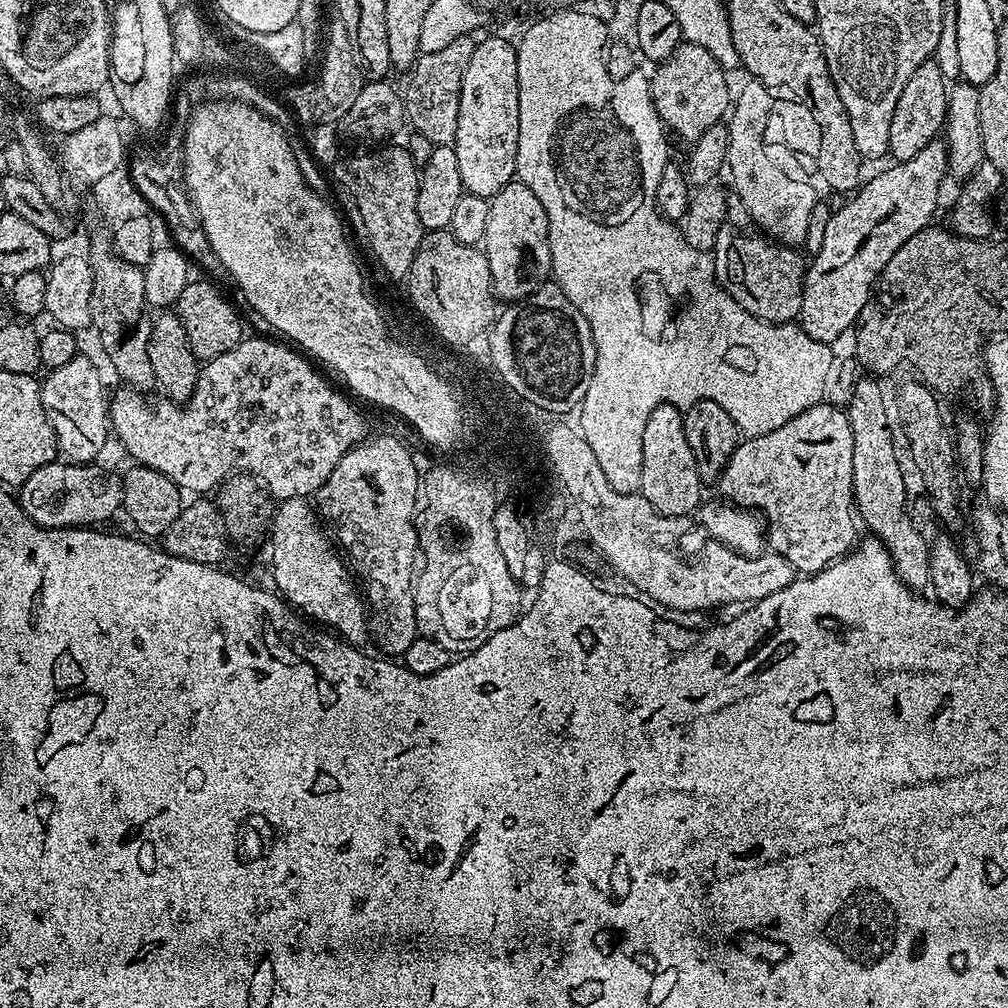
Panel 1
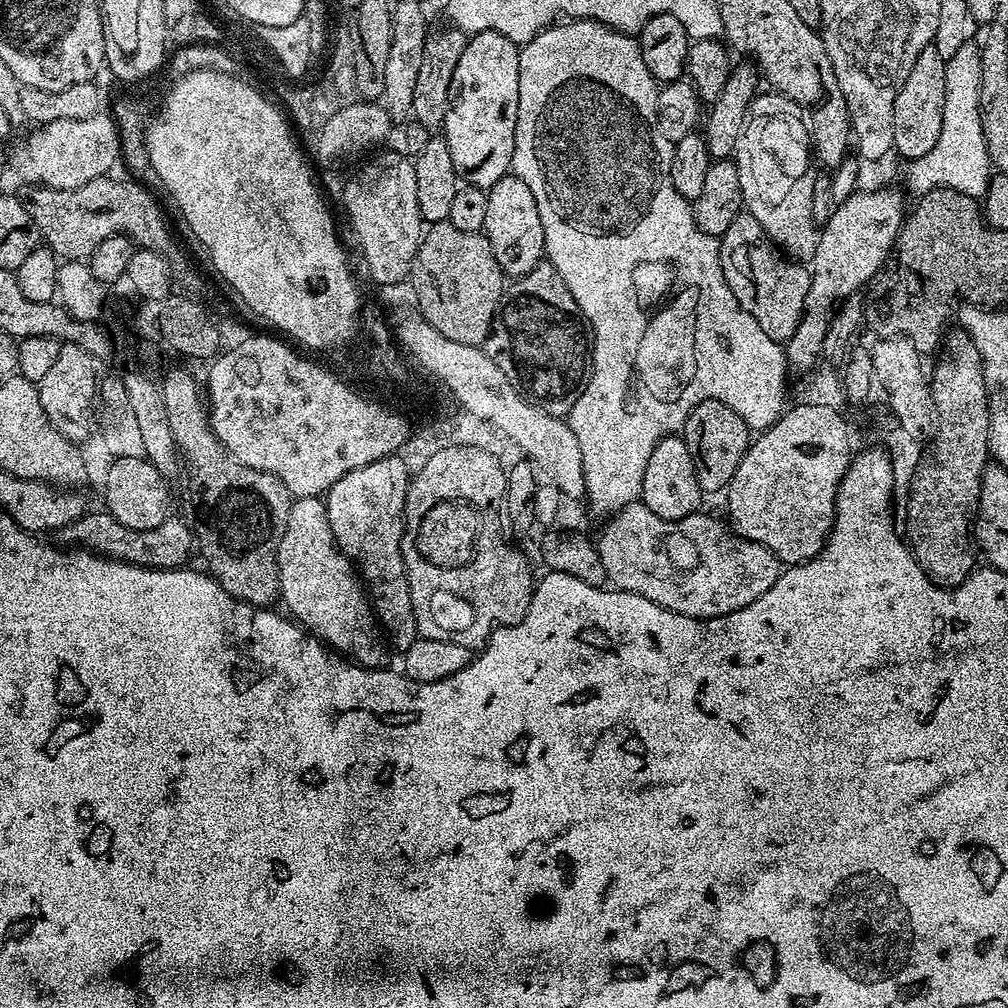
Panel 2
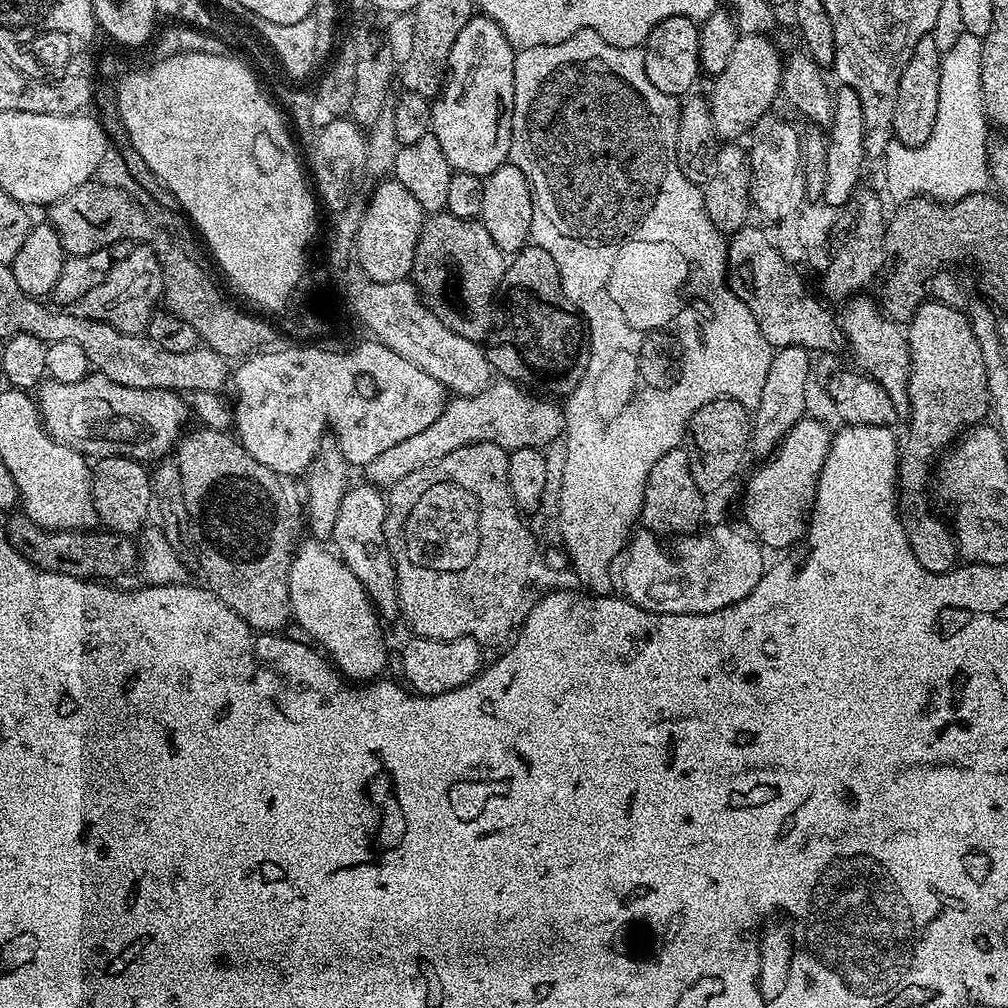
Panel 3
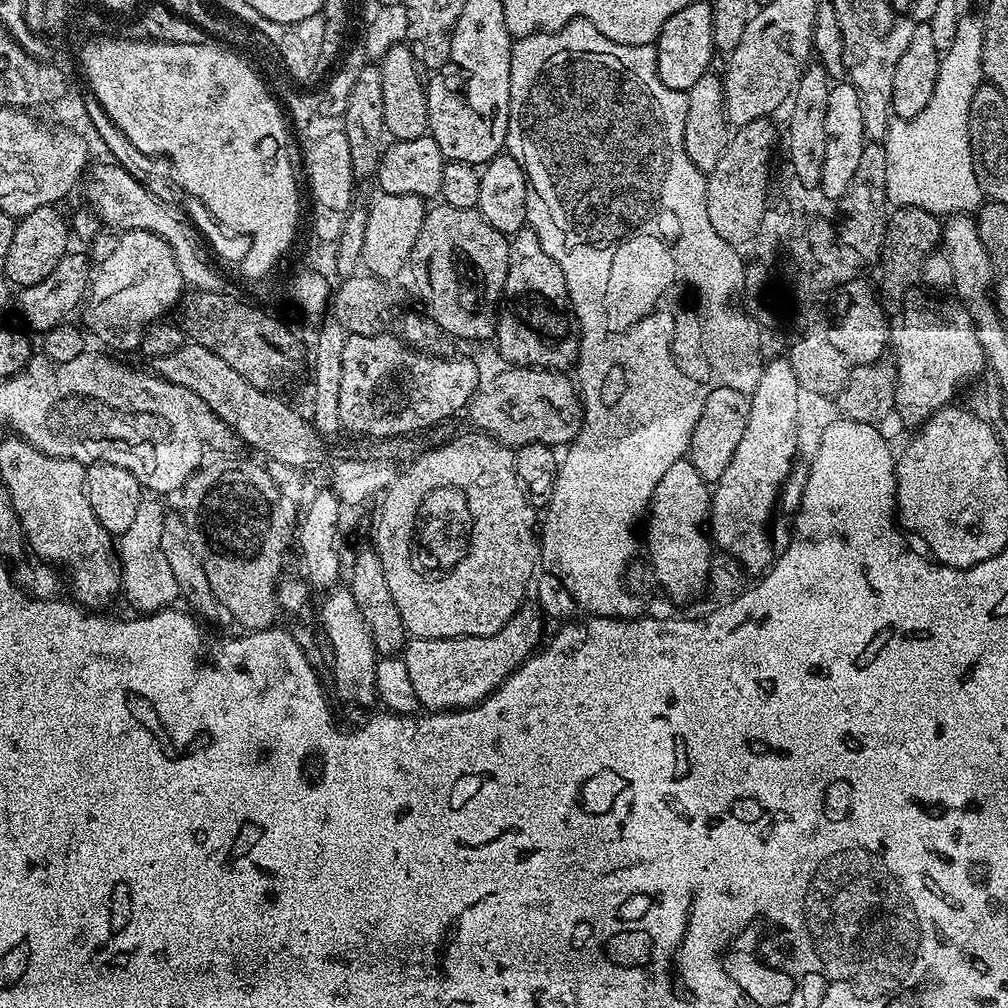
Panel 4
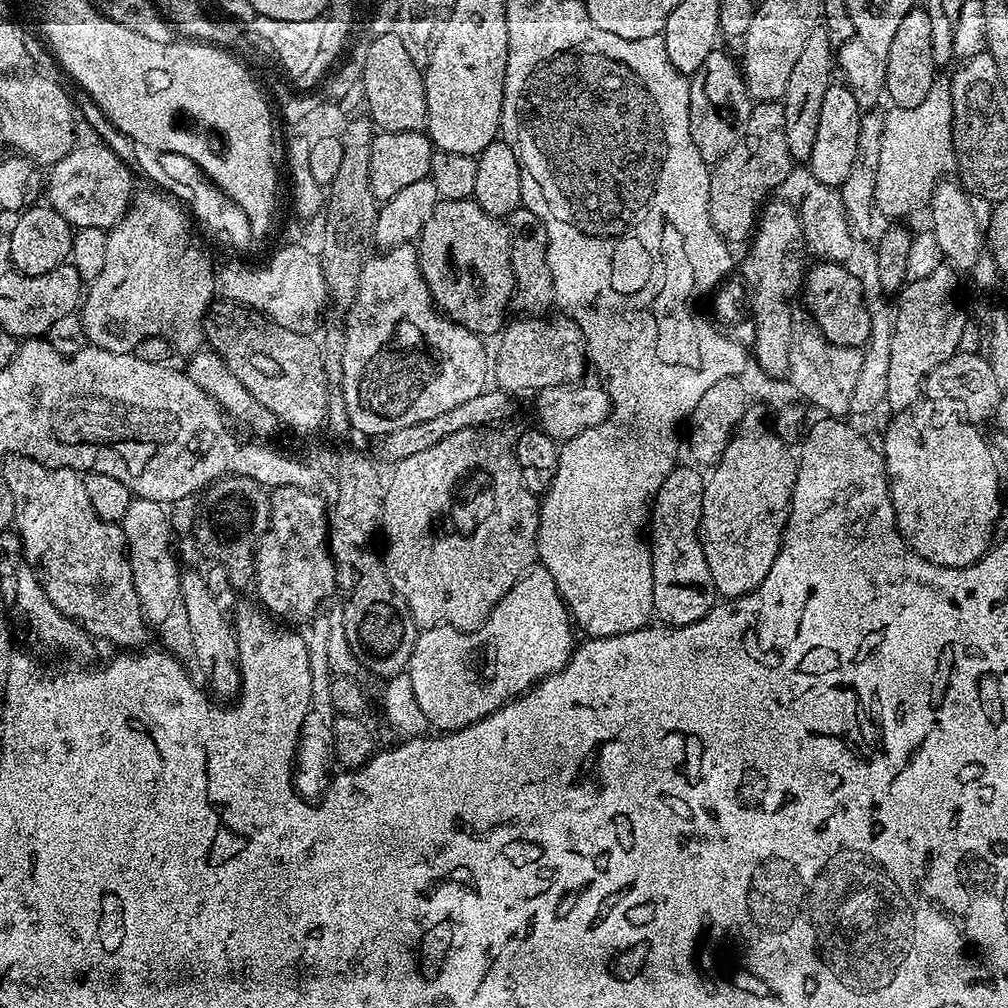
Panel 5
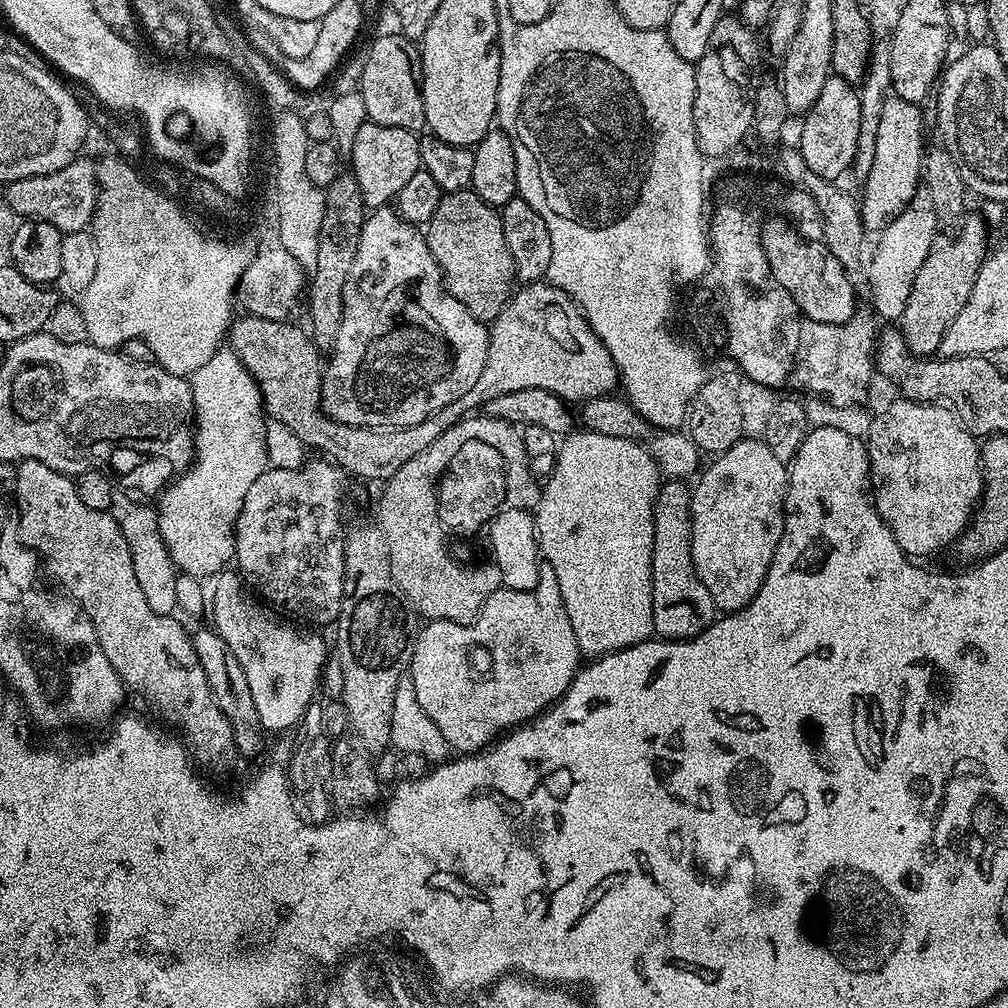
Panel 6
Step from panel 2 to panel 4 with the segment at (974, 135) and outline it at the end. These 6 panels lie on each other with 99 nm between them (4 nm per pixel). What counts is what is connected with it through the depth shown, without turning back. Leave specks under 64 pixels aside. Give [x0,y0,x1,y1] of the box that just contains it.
[882,15,986,218]

